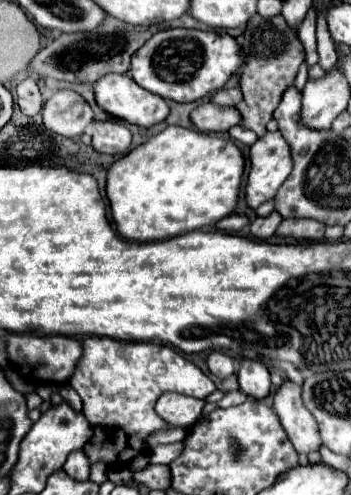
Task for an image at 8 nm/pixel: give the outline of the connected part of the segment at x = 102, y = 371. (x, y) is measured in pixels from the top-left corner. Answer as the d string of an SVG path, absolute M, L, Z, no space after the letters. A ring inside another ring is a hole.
M110 337L82 339L82 357L68 379L82 399L82 413L90 427L106 431L104 441L86 443L84 453L90 463L104 461L108 467L128 465L134 457L148 453L148 439L170 425L154 411L156 399L164 391L206 399L216 385L188 359L160 343L124 343Z

